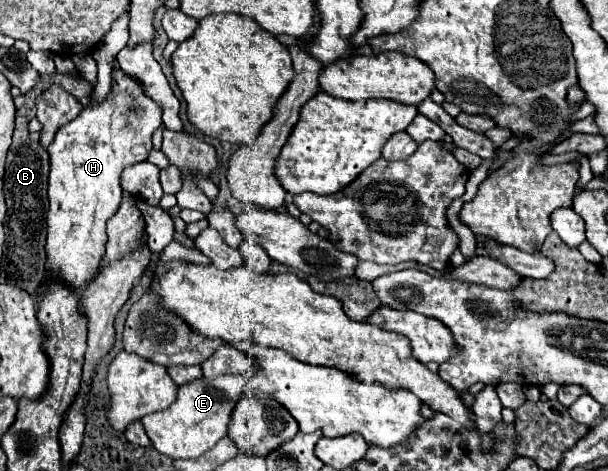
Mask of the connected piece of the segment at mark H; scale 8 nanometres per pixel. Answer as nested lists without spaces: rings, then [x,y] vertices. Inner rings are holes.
[[[121,68],[111,72],[111,92],[103,102],[93,100],[93,92],[87,96],[87,104],[83,104],[77,118],[61,126],[55,134],[55,140],[47,148],[51,158],[49,172],[49,216],[47,216],[47,274],[57,276],[67,282],[71,288],[79,290],[85,280],[89,280],[89,272],[97,268],[101,256],[105,254],[105,222],[117,212],[121,204],[121,174],[125,168],[147,160],[151,152],[151,136],[157,128],[163,126],[163,108],[145,94],[145,84],[137,78],[125,74]]]

